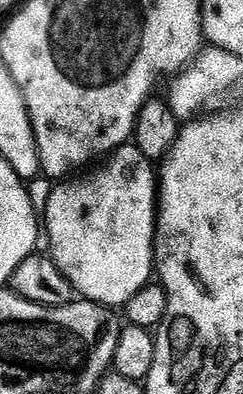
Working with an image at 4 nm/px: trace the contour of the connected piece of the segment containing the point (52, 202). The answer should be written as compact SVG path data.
M133 143L125 144L121 146L120 149L116 149L102 164L95 168L92 168L90 171L80 172L70 179L60 180L58 184L56 184L59 186L48 195L47 217L45 213L45 237L46 240L47 237L51 240L49 256L55 260L57 267L61 271L61 275L65 275L65 279L69 279L69 283L75 288L76 294L78 294L82 300L93 301L97 305L105 305L108 307L116 307L115 305L123 307L126 306L127 301L133 299L133 295L137 295L137 291L141 291L141 287L145 287L153 277L153 266L155 264L155 218L157 216L157 169L148 157Z

